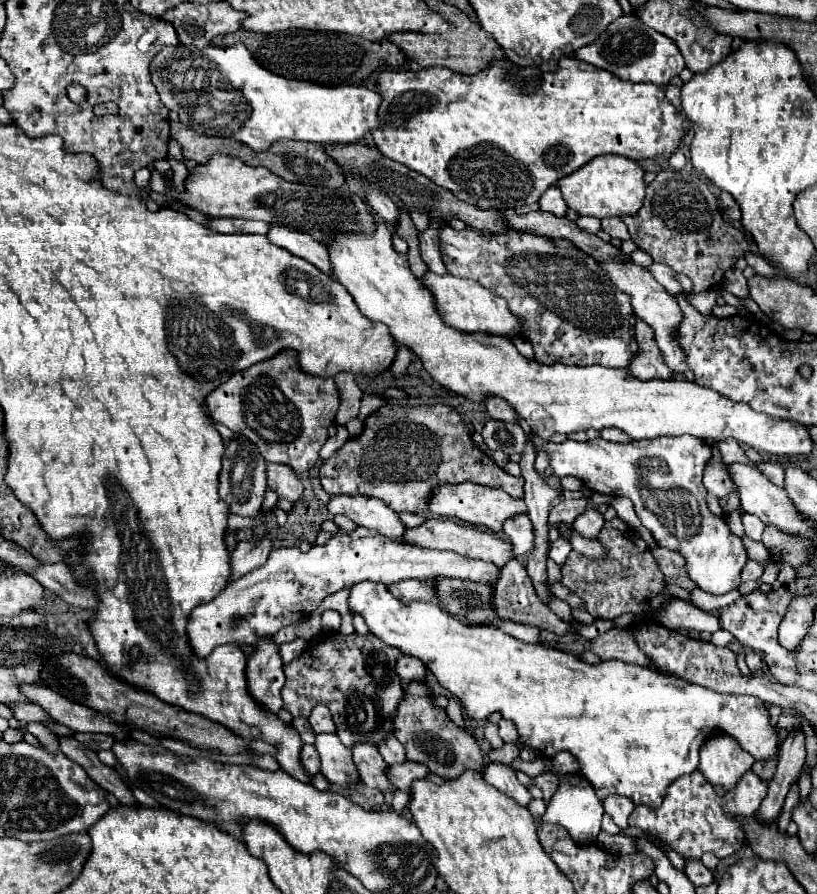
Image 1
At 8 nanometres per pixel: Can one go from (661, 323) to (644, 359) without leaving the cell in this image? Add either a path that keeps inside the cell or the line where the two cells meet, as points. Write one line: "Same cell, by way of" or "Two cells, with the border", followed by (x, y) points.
Two cells, with the border (637, 318), (650, 325), (654, 330), (655, 340), (662, 352), (664, 363), (671, 369), (671, 372), (675, 373), (675, 377)

